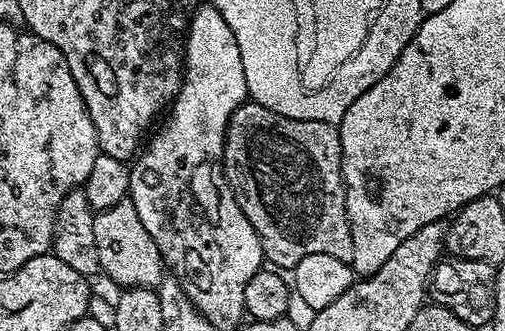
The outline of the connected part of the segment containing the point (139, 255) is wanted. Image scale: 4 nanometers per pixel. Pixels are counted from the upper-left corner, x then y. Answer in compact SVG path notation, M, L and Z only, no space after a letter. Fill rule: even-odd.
M126 198L107 210L96 213L95 246L99 250L99 266L103 276L126 288L156 289L166 273L164 260L159 254L159 246L155 246L155 238L147 234L143 222L139 219L139 210L135 210L132 200Z

